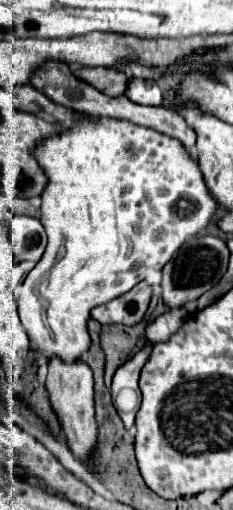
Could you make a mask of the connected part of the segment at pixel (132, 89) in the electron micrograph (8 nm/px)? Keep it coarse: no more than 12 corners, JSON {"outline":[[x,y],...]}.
{"outline":[[130,78],[126,96],[136,104],[162,106],[154,80]]}

